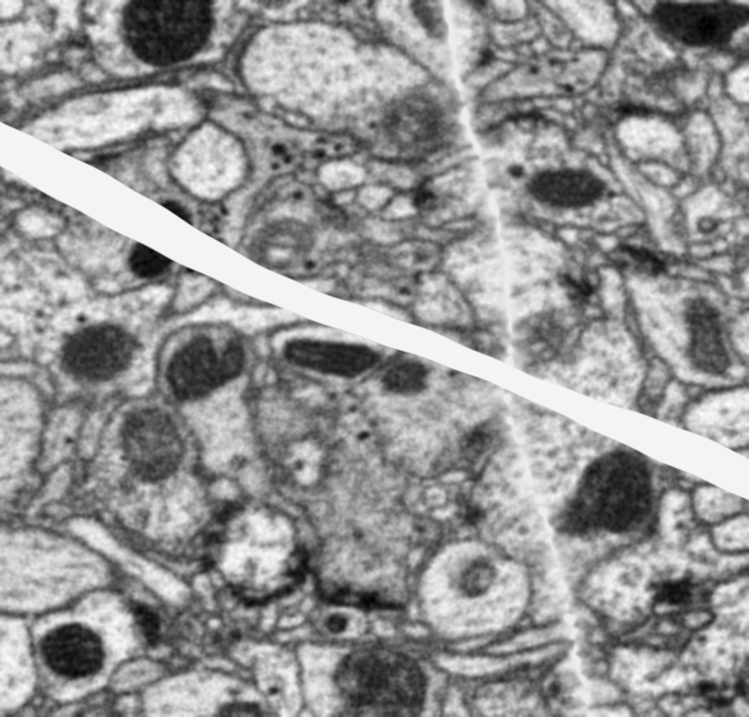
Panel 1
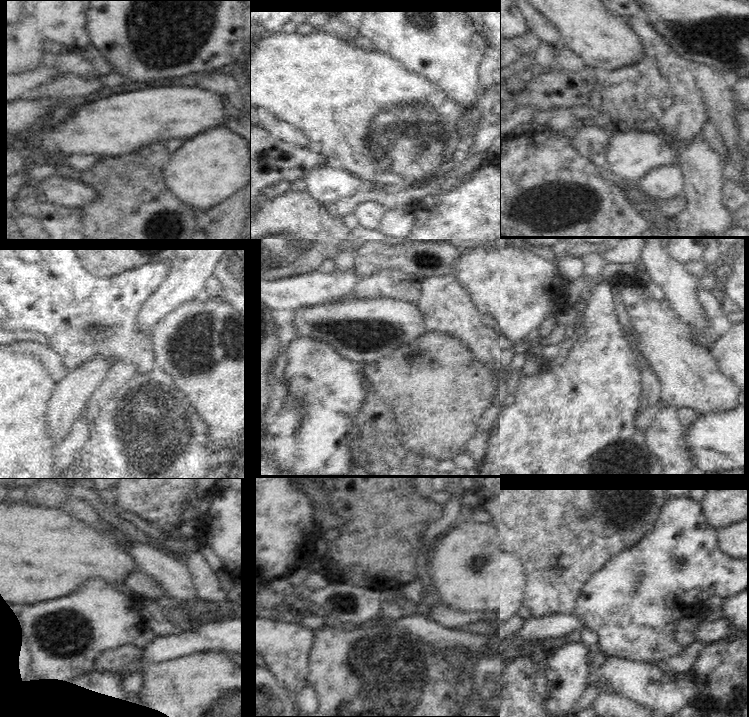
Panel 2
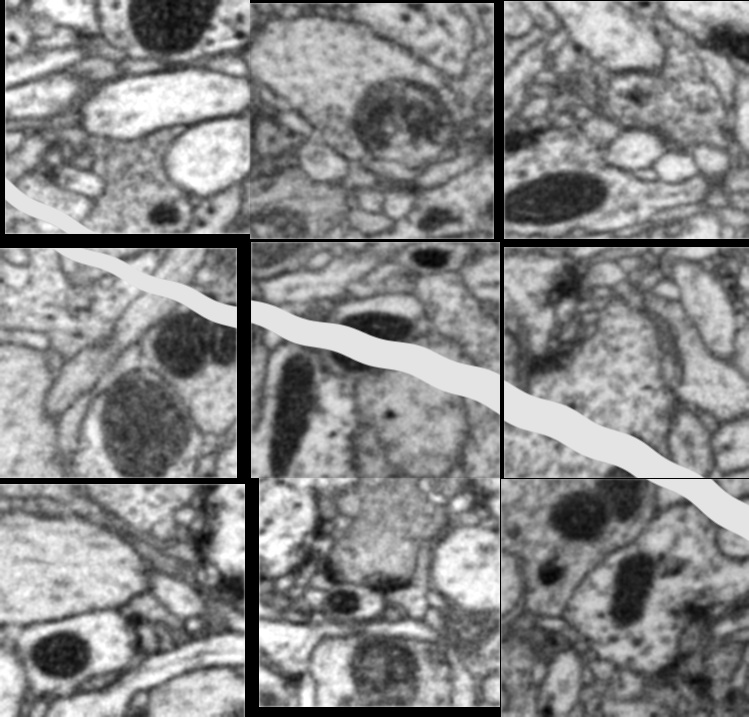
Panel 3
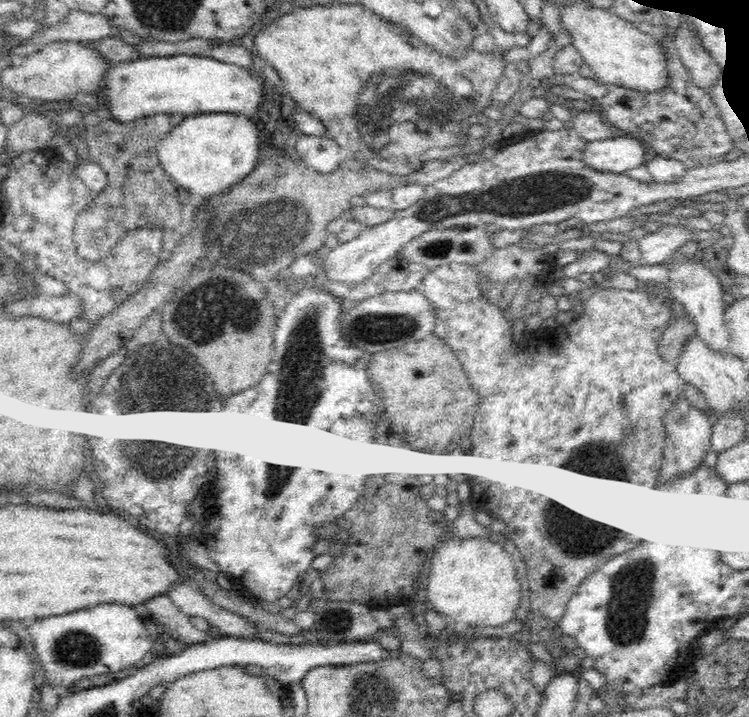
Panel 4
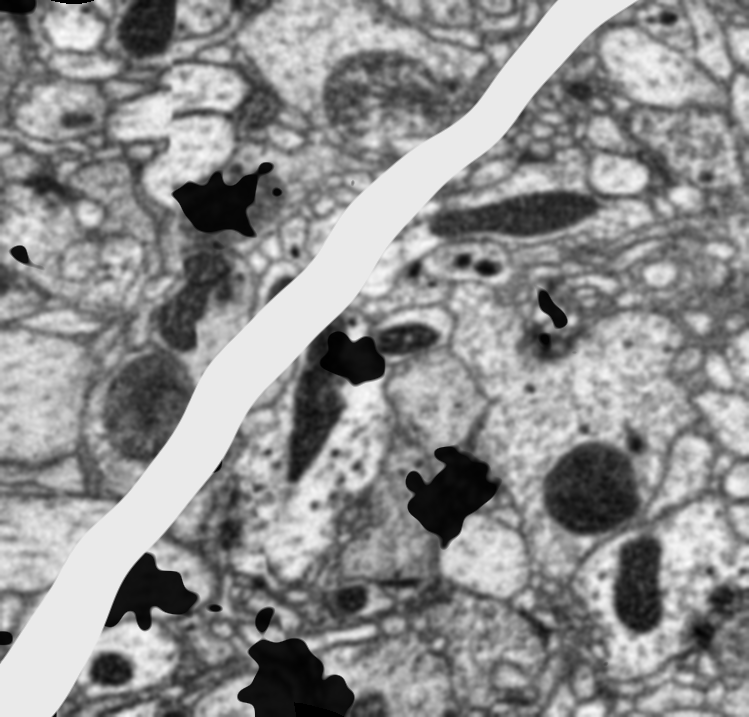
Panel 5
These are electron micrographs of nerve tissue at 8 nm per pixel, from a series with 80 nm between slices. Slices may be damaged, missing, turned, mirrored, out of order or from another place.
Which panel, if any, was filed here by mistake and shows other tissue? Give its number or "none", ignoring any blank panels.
none

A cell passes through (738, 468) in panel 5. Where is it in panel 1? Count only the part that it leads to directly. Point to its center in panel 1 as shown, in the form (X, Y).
(714, 503)

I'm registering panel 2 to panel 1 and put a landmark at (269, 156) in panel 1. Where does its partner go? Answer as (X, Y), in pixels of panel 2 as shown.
(263, 168)

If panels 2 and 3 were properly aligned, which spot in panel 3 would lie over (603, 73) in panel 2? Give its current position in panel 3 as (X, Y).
(610, 66)

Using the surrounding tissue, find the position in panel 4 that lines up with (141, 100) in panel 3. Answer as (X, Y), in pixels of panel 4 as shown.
(137, 84)

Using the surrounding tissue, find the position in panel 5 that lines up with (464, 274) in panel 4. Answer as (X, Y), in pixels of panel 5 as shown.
(475, 290)

